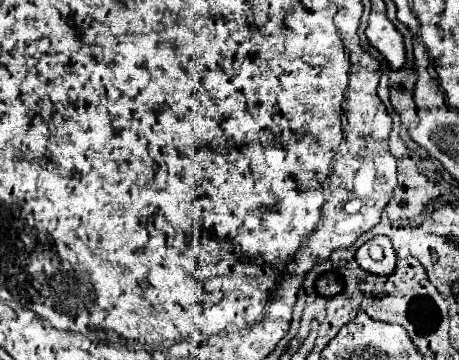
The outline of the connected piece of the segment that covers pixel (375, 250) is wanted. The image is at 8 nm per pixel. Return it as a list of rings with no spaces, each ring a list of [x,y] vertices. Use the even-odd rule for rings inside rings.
[[[374,236],[356,250],[356,262],[362,270],[376,276],[388,276],[394,272],[396,254],[388,236]]]

